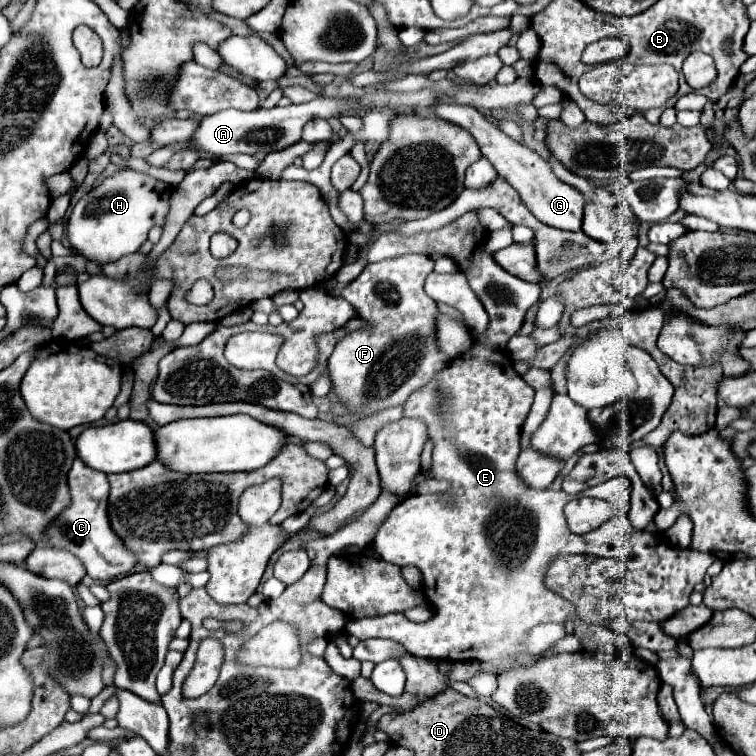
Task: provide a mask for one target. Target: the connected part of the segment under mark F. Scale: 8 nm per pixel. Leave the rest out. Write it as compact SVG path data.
M409 253L369 263L361 275L343 289L341 297L357 309L361 319L373 323L373 331L357 331L341 339L329 357L331 387L339 403L343 403L351 415L357 415L357 419L403 405L411 391L427 383L449 363L447 355L437 355L433 343L433 315L437 315L437 305L423 291L423 283L431 271L431 257Z

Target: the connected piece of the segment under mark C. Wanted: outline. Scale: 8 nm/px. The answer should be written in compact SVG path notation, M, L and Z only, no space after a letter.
M79 459L73 461L73 467L67 475L69 483L69 493L71 493L71 503L65 507L57 519L53 519L43 533L41 543L57 549L65 549L73 553L87 569L87 575L95 581L109 581L117 579L119 575L127 575L133 569L133 555L117 543L117 535L109 531L109 521L105 515L107 507L107 495L109 495L109 483L107 475L101 471L93 471L85 467Z

